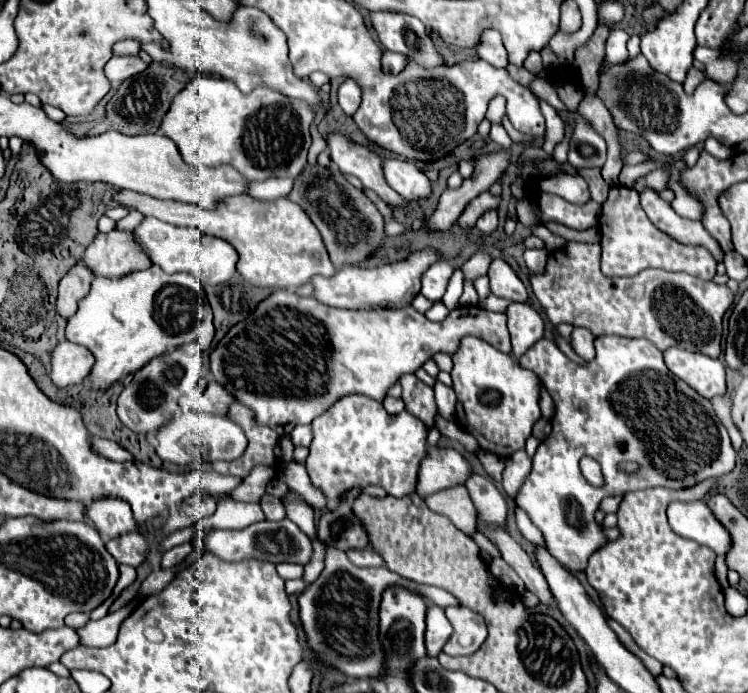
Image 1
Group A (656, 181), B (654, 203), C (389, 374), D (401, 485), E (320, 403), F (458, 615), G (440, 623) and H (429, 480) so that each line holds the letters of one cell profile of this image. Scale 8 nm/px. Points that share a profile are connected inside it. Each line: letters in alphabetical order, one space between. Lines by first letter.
A
B
C E
D
F
G
H

